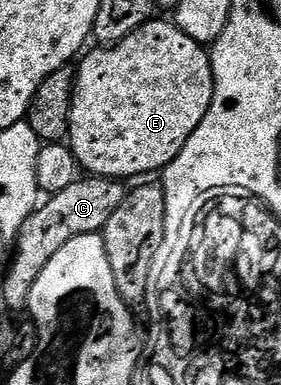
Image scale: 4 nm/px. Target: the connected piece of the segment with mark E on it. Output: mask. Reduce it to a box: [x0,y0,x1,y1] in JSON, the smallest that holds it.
[66,20,214,180]

